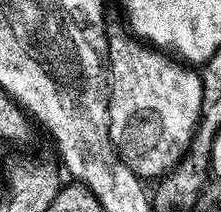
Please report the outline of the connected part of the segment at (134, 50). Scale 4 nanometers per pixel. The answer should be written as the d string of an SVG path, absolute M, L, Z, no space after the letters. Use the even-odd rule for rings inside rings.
M121 29L108 30L111 143L136 177L160 179L183 160L193 142L197 124L201 122L201 74L196 68Z

